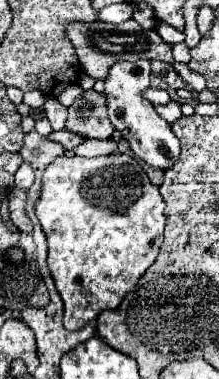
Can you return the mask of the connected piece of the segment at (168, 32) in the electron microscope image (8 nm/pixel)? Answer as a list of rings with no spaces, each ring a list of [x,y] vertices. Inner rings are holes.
[[[158,22],[156,32],[158,32],[158,34],[164,38],[164,42],[168,42],[168,44],[180,44],[180,42],[184,42],[184,32],[172,28],[172,26],[166,24],[166,22]]]

